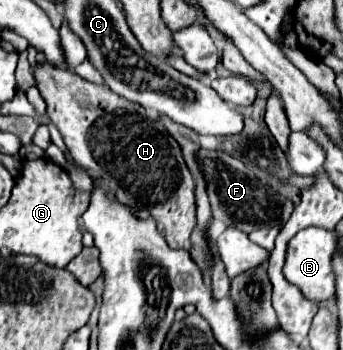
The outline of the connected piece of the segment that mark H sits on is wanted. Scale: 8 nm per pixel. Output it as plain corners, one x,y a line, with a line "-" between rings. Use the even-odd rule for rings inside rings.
48,62
36,64
34,80
44,102
48,104
48,118
60,130
74,162
100,176
106,188
124,206
132,210
148,208
150,216
164,226
164,238
170,248
190,250
190,232
197,218
198,228
208,242
216,266
210,284
212,296
222,300
230,290
230,278
224,272
224,264
218,258
210,234
213,219
206,193
206,180
195,158
195,152
200,148
200,135
173,122
166,115
160,114
158,118
161,122
158,122
154,110
146,110
134,102
128,102
126,98
120,98
108,90
108,86
92,84
78,74
56,68
-
186,164
197,178
196,204
194,180

